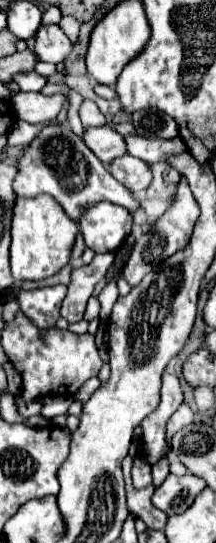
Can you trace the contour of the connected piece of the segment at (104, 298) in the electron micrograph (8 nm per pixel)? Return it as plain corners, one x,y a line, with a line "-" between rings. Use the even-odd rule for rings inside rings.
119,271
119,273
103,287
103,291
97,295
99,305
101,305
101,313
99,313
99,321
101,321
101,323
105,323
105,321
109,319
111,309
113,309
117,297
119,297
119,291
117,291
117,279
119,279
119,277
121,277
121,271

